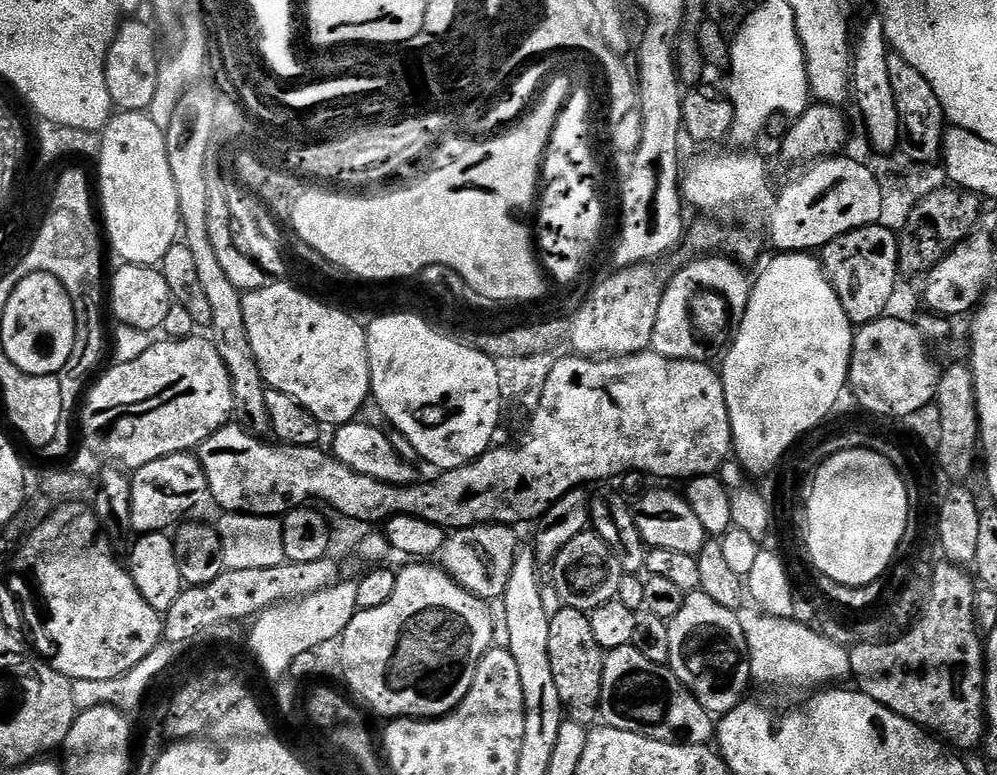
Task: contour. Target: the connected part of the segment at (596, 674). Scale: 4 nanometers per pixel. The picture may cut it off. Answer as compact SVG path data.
M565 607L558 610L549 617L549 653L554 682L557 683L558 696L562 699L567 717L588 726L597 719L599 713L606 654L595 641L587 613Z

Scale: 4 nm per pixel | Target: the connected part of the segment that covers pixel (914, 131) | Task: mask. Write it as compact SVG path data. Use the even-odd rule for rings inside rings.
M889 51L886 67L890 69L890 83L894 89L894 102L898 102L898 122L900 123L901 153L909 156L912 164L934 164L941 159L944 147L946 121L944 111L938 102L938 94L930 90L930 82L918 74L906 58L898 53Z

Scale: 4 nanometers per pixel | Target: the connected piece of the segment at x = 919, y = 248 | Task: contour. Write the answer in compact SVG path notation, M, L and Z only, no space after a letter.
M945 186L934 190L917 202L910 212L904 229L898 233L900 241L900 271L906 277L929 272L954 246L977 231L980 220L981 197L965 188Z

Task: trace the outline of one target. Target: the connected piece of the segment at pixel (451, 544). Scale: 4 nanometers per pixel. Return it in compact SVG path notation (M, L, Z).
M475 524L472 528L458 528L449 531L444 538L444 544L438 553L439 567L458 586L462 586L470 594L485 602L499 601L506 590L506 582L510 582L510 570L514 570L516 554L522 547L522 541L516 537L517 529L506 524Z

